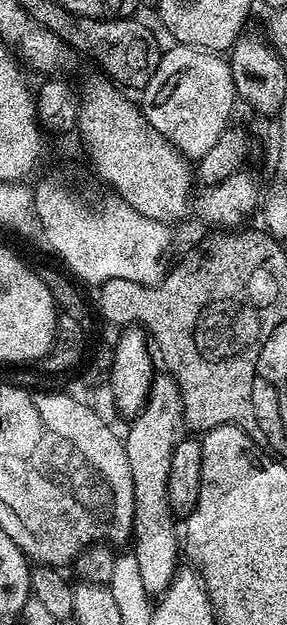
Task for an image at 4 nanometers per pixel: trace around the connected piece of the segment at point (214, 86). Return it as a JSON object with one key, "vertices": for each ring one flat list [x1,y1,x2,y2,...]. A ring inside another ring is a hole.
{"vertices":[[176,43,161,54,158,69,141,95,144,96,138,99,138,106,146,121,150,121,150,125,154,125,154,129,189,161,203,160,204,155,214,149,214,141,218,141,230,126,228,118,232,115,232,106,238,103,231,62,223,54,185,43]]}

